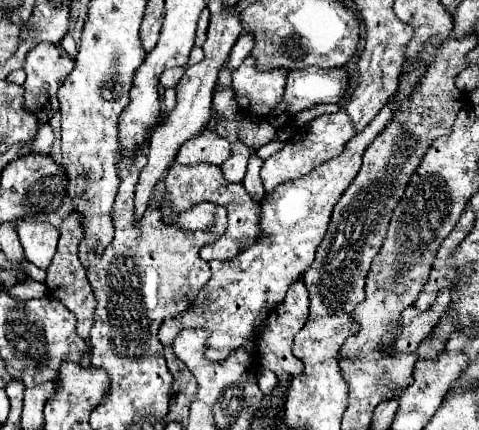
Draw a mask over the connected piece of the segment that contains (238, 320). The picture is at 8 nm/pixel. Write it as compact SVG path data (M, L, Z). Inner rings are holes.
M428 44L424 48L424 52L420 54L420 60L414 64L412 72L402 76L400 88L398 88L398 94L394 96L394 100L380 110L380 114L364 128L364 132L356 134L346 144L344 152L338 158L320 164L312 174L298 178L296 182L286 182L284 186L278 186L272 192L272 198L266 196L262 200L260 228L266 234L266 238L252 244L250 248L246 248L242 254L238 254L232 260L226 260L226 262L212 260L210 262L212 278L210 278L208 286L204 286L204 290L200 290L196 302L192 302L192 306L186 312L178 314L176 318L166 320L160 326L158 338L164 346L172 346L172 340L174 340L176 332L180 332L180 328L208 328L210 336L206 340L206 358L220 362L220 360L228 358L228 354L232 354L244 342L248 342L248 338L252 334L252 326L256 324L256 318L260 316L260 312L264 308L282 304L286 290L298 278L302 278L302 274L314 262L314 252L326 234L326 228L328 228L328 222L332 216L332 208L340 200L344 190L350 186L350 182L356 178L356 174L362 166L362 154L364 154L366 146L378 136L378 132L384 130L384 126L388 124L388 120L394 114L396 102L400 102L400 98L406 98L414 90L416 80L420 80L420 76L424 74L424 68L434 58L434 52L436 52L434 44Z

